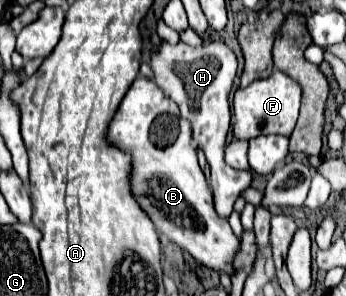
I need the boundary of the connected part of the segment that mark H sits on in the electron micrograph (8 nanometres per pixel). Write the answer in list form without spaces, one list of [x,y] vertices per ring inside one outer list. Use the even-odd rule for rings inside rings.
[[[161,41],[159,47],[151,49],[151,69],[155,73],[155,83],[159,89],[179,105],[181,115],[191,123],[193,129],[193,141],[197,149],[201,149],[207,157],[207,163],[211,167],[211,191],[215,201],[215,211],[219,217],[229,217],[233,211],[233,203],[237,201],[239,193],[251,185],[251,173],[249,171],[237,171],[227,167],[224,161],[226,137],[231,124],[231,105],[229,103],[229,91],[235,81],[237,73],[237,57],[235,53],[223,43],[223,41],[203,41],[199,47],[185,45],[179,41],[177,45],[171,45],[167,41]]]

